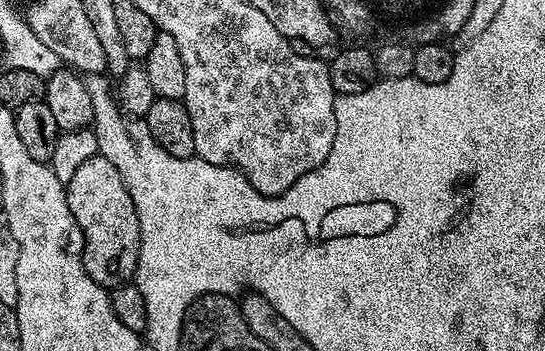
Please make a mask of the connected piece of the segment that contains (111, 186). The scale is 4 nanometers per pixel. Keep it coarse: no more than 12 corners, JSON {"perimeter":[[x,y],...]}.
{"perimeter":[[103,155],[66,180],[85,273],[108,289],[135,278],[133,197]]}

